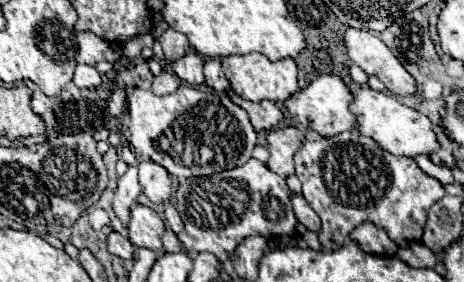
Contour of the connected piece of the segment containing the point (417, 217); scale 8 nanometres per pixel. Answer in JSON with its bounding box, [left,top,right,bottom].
[295,128,445,250]

